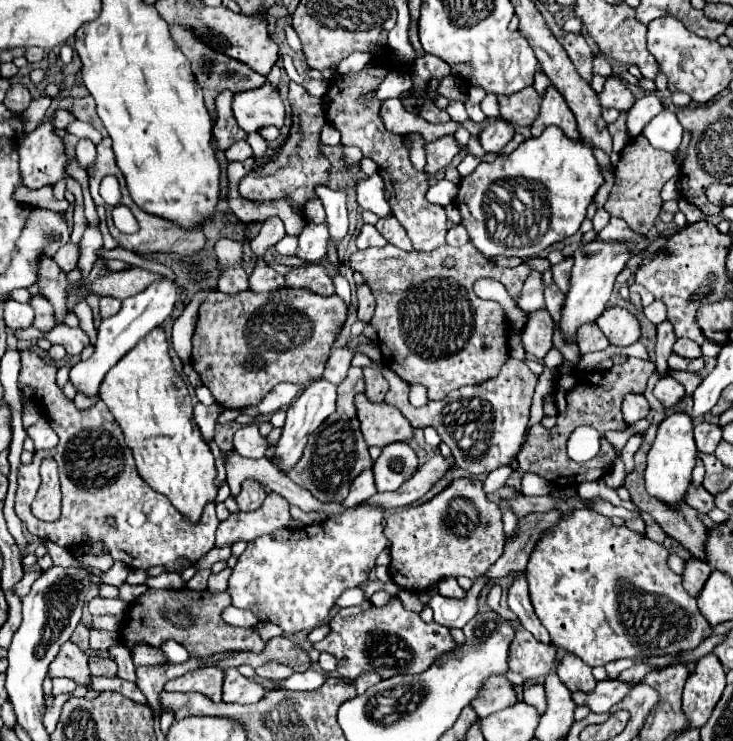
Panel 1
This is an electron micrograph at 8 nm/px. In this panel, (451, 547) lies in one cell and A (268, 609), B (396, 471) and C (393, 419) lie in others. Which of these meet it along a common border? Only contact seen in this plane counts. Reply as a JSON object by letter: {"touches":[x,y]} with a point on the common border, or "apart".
{"A":{"touches":[386,538]},"B":"apart","C":"apart"}

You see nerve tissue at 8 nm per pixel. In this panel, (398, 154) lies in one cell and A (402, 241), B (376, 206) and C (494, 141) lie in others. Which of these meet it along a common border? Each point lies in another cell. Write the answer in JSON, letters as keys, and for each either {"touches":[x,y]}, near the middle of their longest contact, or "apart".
{"A":{"touches":[405,230]},"B":{"touches":[387,193]},"C":"apart"}

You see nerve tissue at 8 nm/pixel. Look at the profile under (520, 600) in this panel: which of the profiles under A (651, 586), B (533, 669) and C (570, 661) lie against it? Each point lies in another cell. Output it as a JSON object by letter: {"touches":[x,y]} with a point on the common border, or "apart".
{"A":{"touches":[534,611]},"B":{"touches":[534,636]},"C":"apart"}

